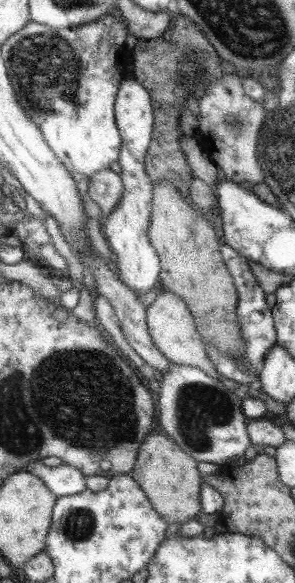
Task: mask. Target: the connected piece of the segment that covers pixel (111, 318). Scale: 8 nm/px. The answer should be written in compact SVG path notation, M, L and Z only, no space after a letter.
M102 295L94 301L95 306L95 321L98 323L100 329L107 334L107 337L115 343L116 346L122 350L122 353L126 354L126 358L130 359L138 371L146 377L146 379L156 379L159 377L157 371L154 371L154 368L148 365L139 355L130 347L128 341L126 341L125 335L120 327L117 315L114 311L114 307L110 305L110 301Z

